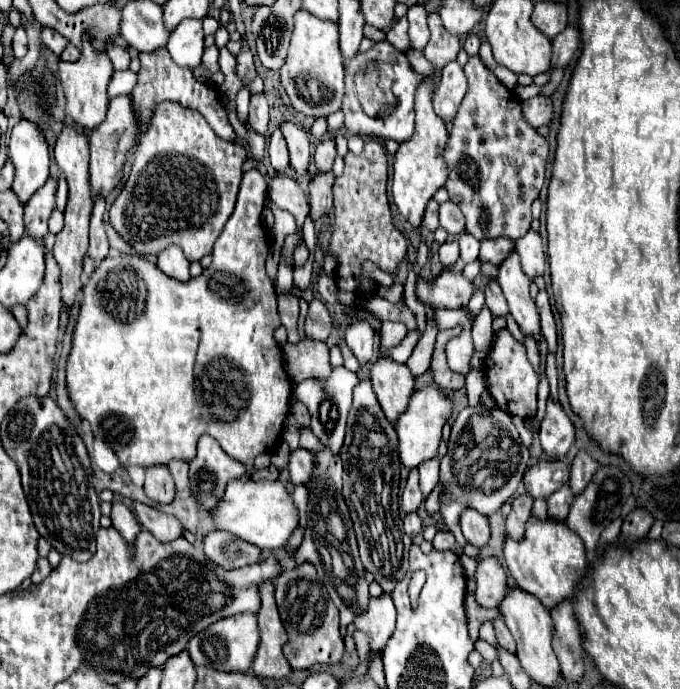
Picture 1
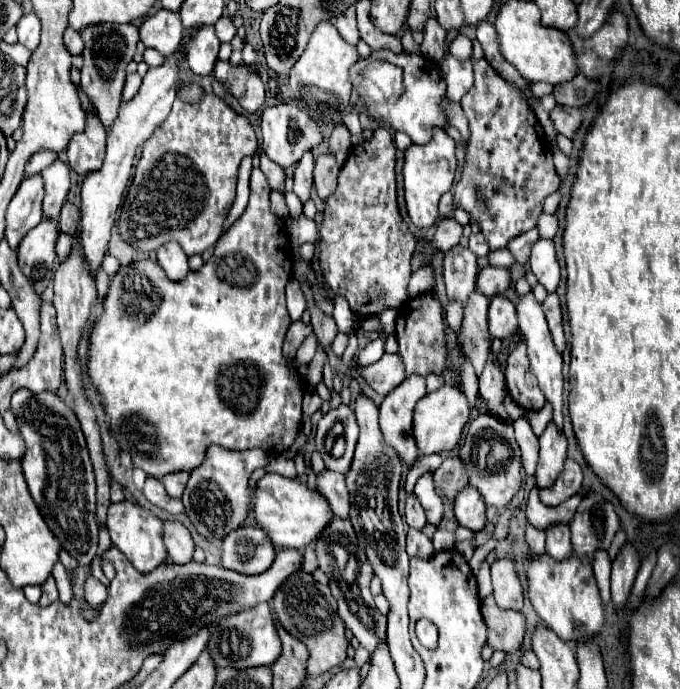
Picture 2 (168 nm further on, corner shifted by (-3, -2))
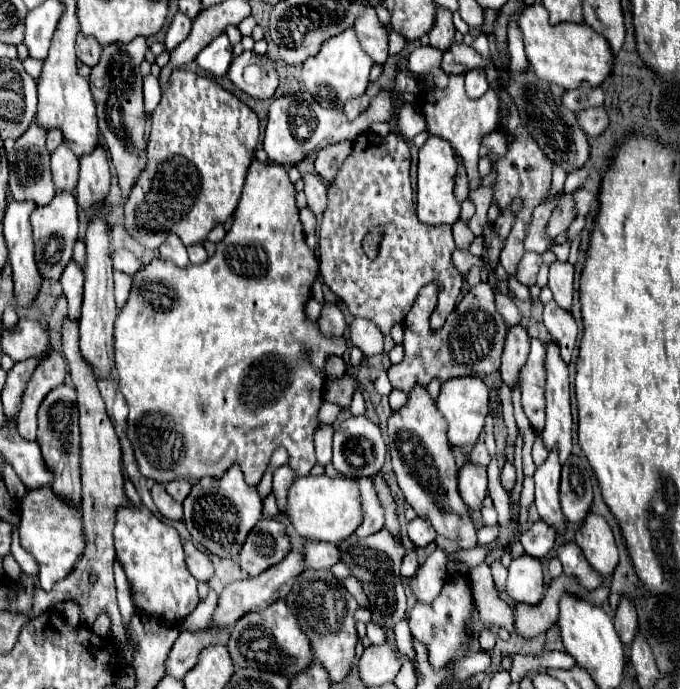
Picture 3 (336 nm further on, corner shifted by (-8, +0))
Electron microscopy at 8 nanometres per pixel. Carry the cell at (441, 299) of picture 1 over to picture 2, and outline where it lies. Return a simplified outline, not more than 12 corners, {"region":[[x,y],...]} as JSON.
{"region":[[485,267],[477,291],[493,297],[511,287],[507,267]]}

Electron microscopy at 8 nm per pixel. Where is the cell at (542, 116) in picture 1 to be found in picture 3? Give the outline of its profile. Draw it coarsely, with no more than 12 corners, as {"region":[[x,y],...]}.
{"region":[[602,107],[584,109],[576,119],[594,141],[608,125]]}

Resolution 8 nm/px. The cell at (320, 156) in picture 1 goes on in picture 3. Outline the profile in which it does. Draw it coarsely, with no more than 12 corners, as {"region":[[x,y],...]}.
{"region":[[368,97],[352,99],[344,105],[344,115],[354,121],[366,107]]}

